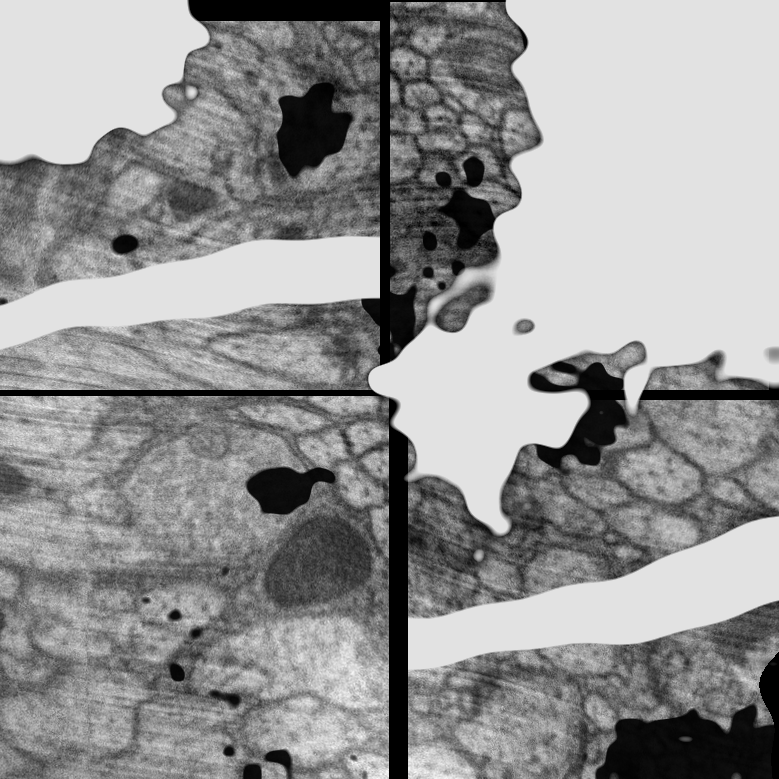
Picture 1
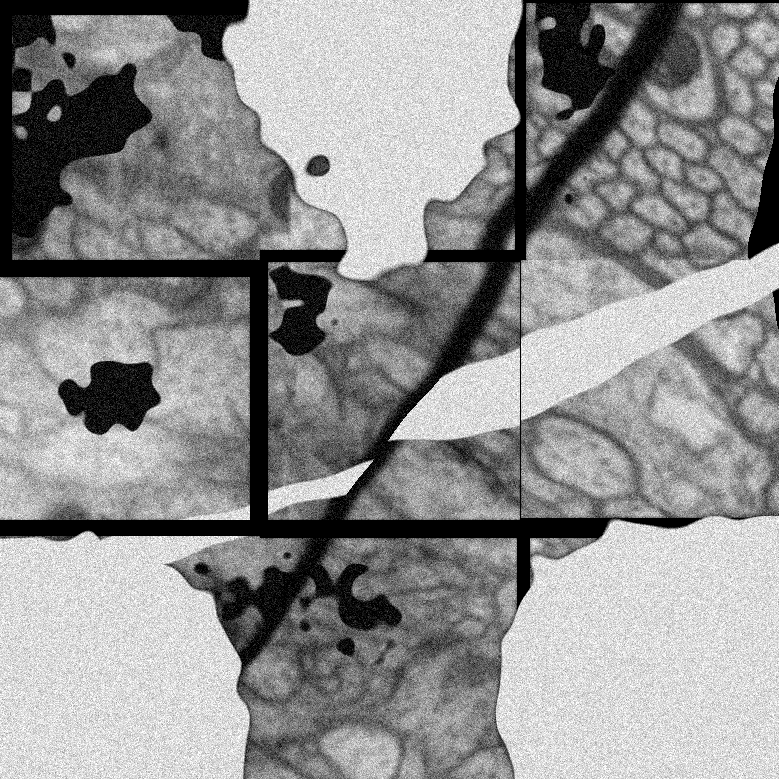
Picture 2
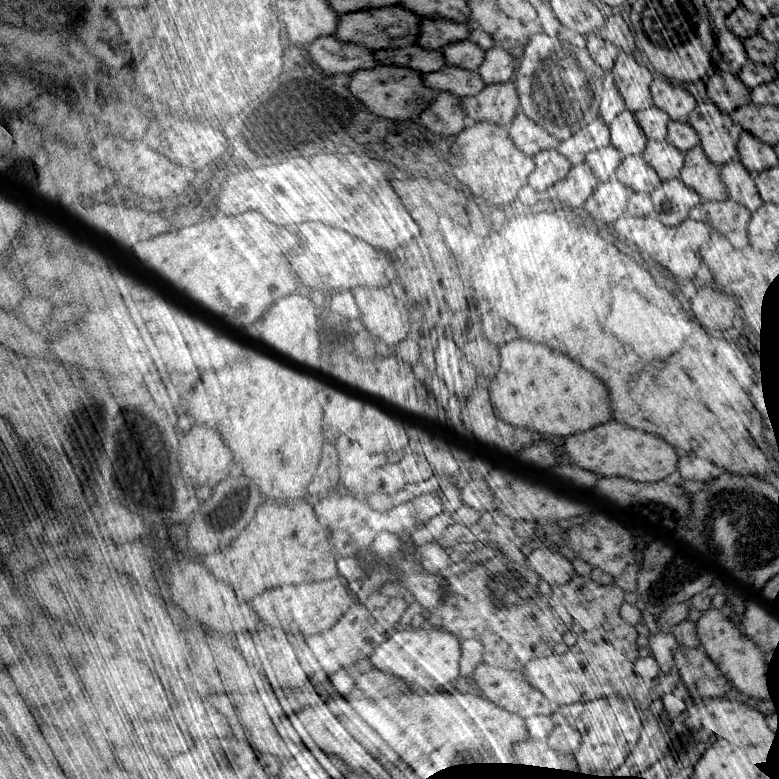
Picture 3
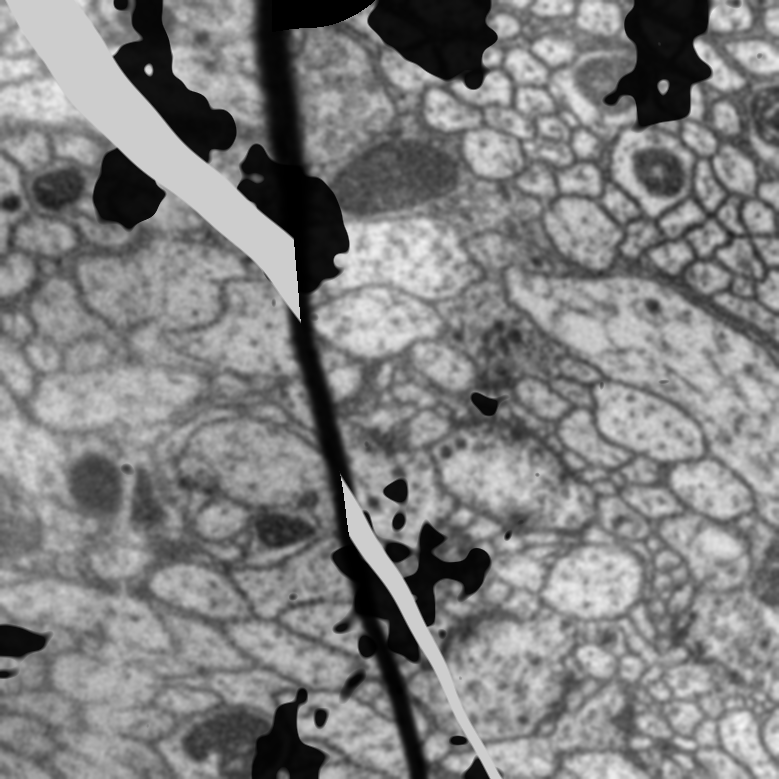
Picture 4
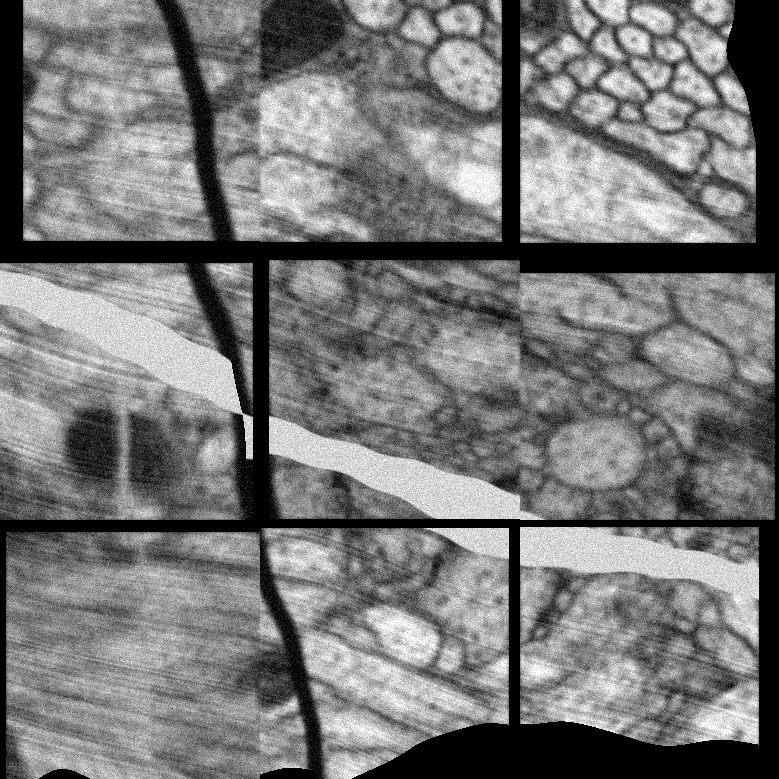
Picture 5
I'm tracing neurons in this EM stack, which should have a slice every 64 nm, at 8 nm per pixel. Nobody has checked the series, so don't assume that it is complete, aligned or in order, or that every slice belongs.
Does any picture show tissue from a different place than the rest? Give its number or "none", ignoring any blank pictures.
none

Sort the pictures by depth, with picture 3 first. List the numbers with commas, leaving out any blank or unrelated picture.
3, 2, 5, 4, 1

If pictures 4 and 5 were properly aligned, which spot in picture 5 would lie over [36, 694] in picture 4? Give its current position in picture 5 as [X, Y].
[65, 673]

